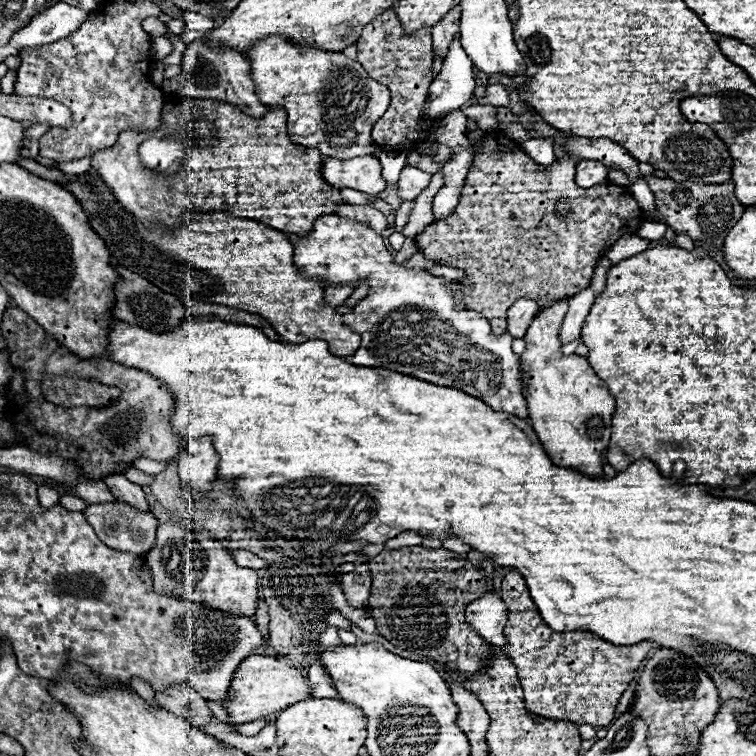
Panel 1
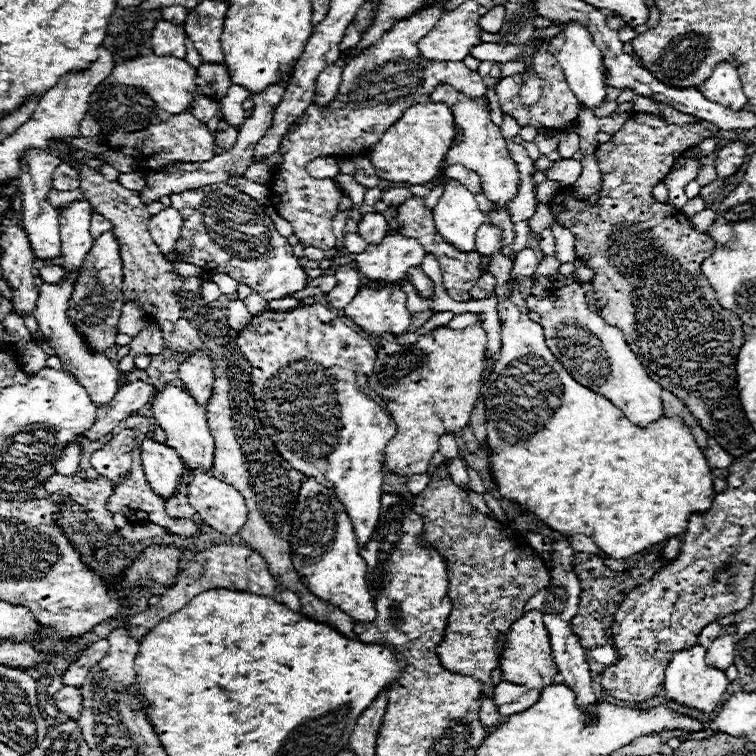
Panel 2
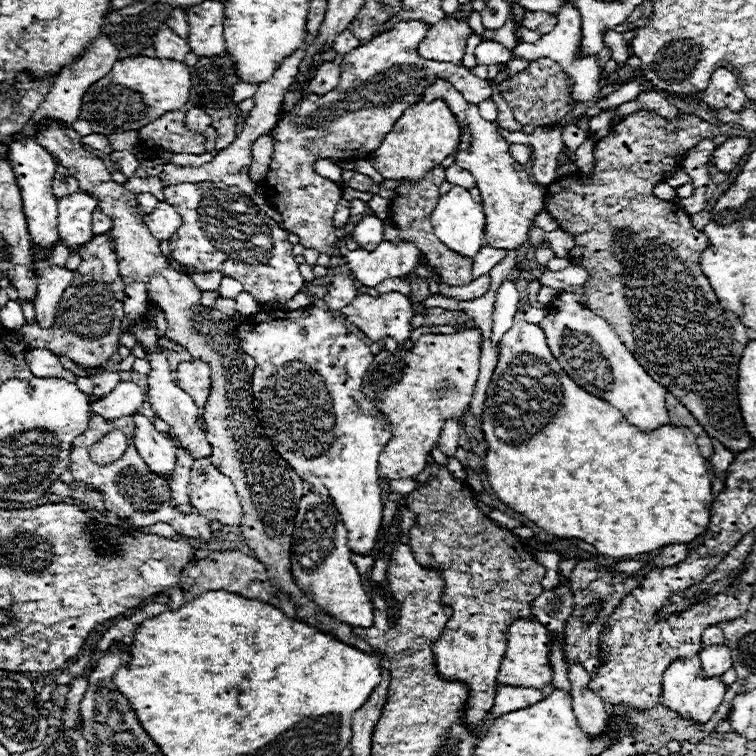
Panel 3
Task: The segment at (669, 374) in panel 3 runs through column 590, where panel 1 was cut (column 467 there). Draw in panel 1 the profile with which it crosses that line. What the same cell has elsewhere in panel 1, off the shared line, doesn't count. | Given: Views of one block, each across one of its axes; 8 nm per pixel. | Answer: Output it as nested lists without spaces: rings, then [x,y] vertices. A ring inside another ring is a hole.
[[[486,132],[484,138],[474,144],[474,160],[460,194],[460,204],[448,218],[428,224],[426,230],[418,234],[418,240],[414,240],[418,252],[426,258],[436,264],[458,268],[466,274],[458,280],[464,294],[460,302],[466,310],[486,316],[492,332],[498,336],[506,332],[506,312],[514,300],[538,300],[538,312],[542,312],[542,308],[550,308],[550,304],[578,294],[590,286],[594,266],[602,252],[606,252],[618,238],[634,234],[642,224],[642,208],[628,188],[612,186],[610,182],[594,188],[578,188],[574,184],[576,162],[570,160],[570,156],[564,156],[550,166],[542,166],[522,152],[518,142],[500,142],[500,138],[500,132]],[[560,198],[566,198],[572,206],[570,218],[556,218],[556,202]]]

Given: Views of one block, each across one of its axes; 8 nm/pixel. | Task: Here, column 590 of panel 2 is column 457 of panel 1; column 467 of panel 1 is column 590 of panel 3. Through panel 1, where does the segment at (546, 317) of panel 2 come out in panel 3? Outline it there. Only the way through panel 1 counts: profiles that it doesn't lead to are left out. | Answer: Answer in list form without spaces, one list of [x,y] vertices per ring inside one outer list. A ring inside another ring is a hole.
[[[574,292],[560,294],[552,304],[546,306],[546,318],[540,322],[544,328],[548,346],[560,366],[566,370],[576,384],[586,392],[600,396],[610,402],[614,408],[624,412],[624,418],[630,424],[636,424],[642,432],[652,432],[660,424],[668,424],[668,410],[664,402],[666,388],[654,382],[644,368],[638,364],[634,354],[624,346],[620,336],[608,326],[606,320],[596,316],[592,310],[584,308]],[[606,360],[612,374],[612,384],[606,386]]]

